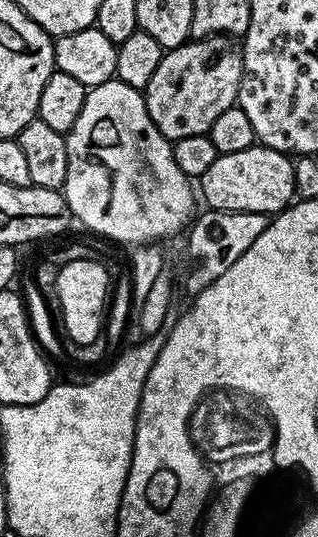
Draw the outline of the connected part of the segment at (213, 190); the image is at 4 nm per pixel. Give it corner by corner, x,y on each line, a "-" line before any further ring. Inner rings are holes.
263,145
238,149
238,153
217,154
214,165
199,176
198,191
214,211
245,211
275,217
293,202
293,160
283,151
275,151

